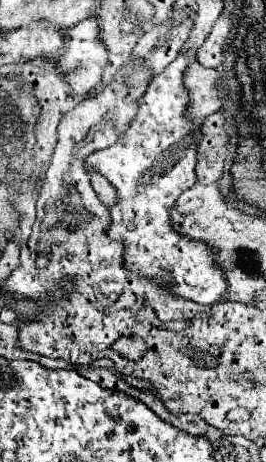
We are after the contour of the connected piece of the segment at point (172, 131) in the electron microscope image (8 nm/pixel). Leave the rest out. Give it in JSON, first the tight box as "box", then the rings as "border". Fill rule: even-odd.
{"box":[85,54,227,304],"border":[[[181,54],[149,82],[129,128],[113,146],[89,154],[85,170],[101,174],[117,190],[117,202],[109,206],[111,224],[105,232],[111,240],[123,244],[123,268],[139,272],[149,280],[157,280],[161,268],[171,276],[169,290],[173,294],[197,304],[213,304],[227,290],[223,274],[215,270],[215,256],[207,254],[201,242],[191,242],[169,226],[169,210],[175,198],[197,182],[195,148],[201,134],[199,126],[185,116],[187,90],[183,88],[183,68],[189,62]]]}

